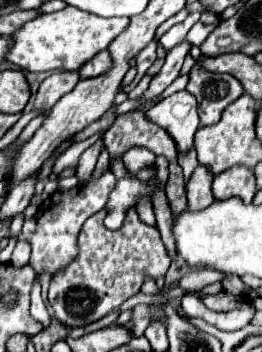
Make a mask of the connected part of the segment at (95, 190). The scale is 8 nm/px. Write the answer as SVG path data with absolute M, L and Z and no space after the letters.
M107 171L93 183L77 185L69 191L57 191L47 201L43 201L43 205L33 213L33 217L23 223L23 229L19 231L17 239L31 245L31 267L37 275L55 275L77 259L77 235L83 223L107 205L109 193L115 189L115 185L117 177Z

